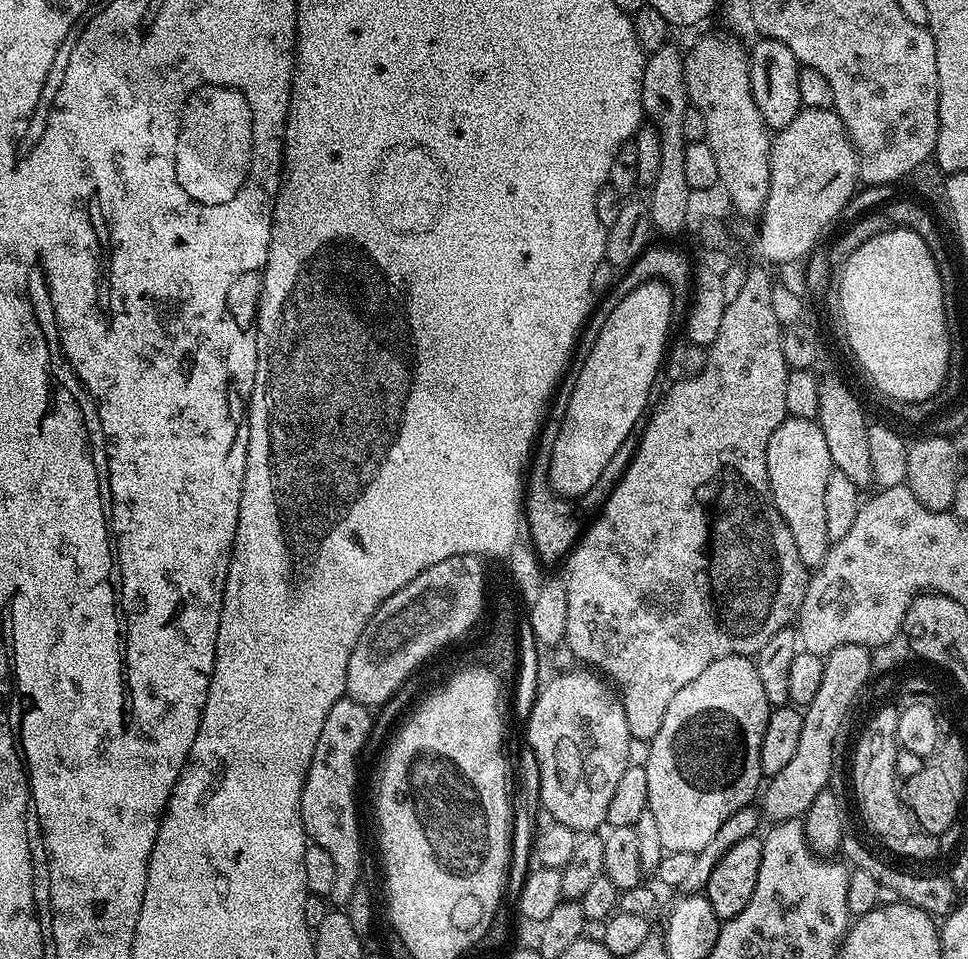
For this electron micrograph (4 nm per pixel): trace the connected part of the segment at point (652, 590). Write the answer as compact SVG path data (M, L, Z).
M747 269L742 290L735 301L726 306L722 326L718 326L718 338L714 338L707 349L706 366L697 376L677 379L673 383L676 385L665 394L660 409L647 417L644 432L642 428L639 433L640 444L628 469L599 509L600 517L585 527L576 547L566 557L568 580L564 588L567 615L563 643L568 644L569 650L584 663L581 665L603 674L618 689L626 710L626 726L630 726L630 734L636 742L651 742L654 739L662 726L666 706L670 706L674 694L678 694L682 686L694 682L694 678L698 678L698 674L702 674L710 662L718 662L718 658L727 656L755 657L762 646L766 646L766 642L778 634L778 630L789 627L799 617L802 598L806 598L810 572L802 558L798 558L798 546L794 546L790 526L786 526L782 514L778 514L774 506L766 470L766 446L770 442L770 434L774 434L774 430L778 430L780 423L788 416L786 378L790 371L786 358L782 358L782 325L774 314L773 287L773 277L771 280L762 269Z

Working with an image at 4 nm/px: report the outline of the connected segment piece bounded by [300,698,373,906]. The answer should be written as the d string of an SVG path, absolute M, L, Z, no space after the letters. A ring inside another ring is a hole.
M347 698L330 706L300 799L304 832L311 843L322 846L334 861L334 890L330 900L336 906L347 905L354 890L362 884L360 867L364 864L364 852L360 849L360 820L356 817L356 759L372 732L372 716L365 704Z

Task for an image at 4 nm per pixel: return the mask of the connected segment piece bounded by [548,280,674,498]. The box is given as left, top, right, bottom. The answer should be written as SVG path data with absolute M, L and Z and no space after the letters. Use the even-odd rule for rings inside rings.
M648 280L640 284L638 290L630 290L630 294L622 298L622 302L614 306L614 310L610 310L610 318L606 318L606 326L602 326L602 334L598 334L594 350L583 357L584 365L576 372L574 394L570 394L570 402L558 420L548 471L548 481L557 496L583 498L594 486L594 482L602 478L602 470L606 470L606 462L610 462L610 458L618 454L618 446L622 446L622 442L633 435L645 419L649 411L648 399L652 396L656 375L661 375L666 349L670 344L668 327L672 324L672 296L674 297L673 289L665 281Z

